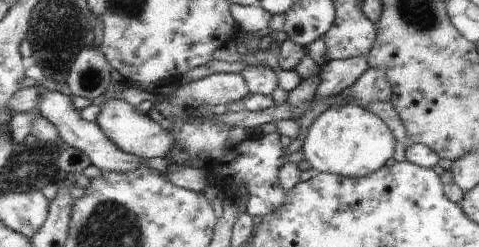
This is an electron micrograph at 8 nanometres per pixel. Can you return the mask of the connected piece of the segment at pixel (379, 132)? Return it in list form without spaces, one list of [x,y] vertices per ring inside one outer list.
[[[339,105],[325,110],[307,128],[303,142],[305,159],[319,173],[333,173],[347,178],[363,178],[392,162],[397,139],[391,129],[362,106]]]

